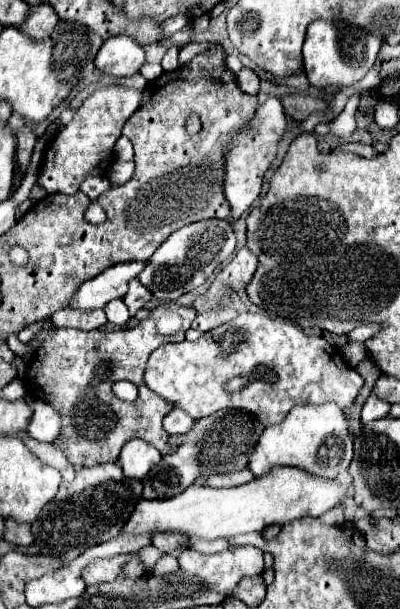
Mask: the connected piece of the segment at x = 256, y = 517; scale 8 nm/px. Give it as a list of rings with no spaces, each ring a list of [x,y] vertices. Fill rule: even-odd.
[[[277,466],[271,472],[235,488],[189,486],[179,496],[167,500],[141,500],[131,514],[123,534],[153,534],[157,530],[183,532],[189,538],[215,540],[235,534],[263,530],[271,524],[287,524],[305,516],[321,516],[353,496],[353,488],[343,488],[335,480],[313,476],[299,468]]]

